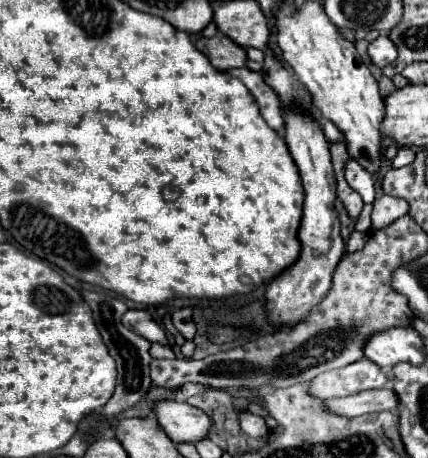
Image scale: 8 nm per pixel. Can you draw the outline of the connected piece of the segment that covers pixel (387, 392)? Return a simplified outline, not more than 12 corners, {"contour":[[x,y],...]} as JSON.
{"contour":[[393,389],[359,391],[331,399],[337,415],[359,417],[393,411],[399,397]]}

